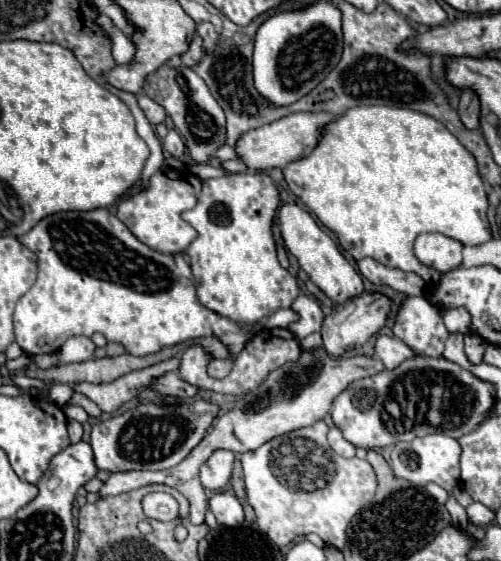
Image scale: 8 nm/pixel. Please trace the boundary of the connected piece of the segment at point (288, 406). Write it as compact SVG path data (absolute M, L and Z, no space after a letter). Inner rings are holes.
M316 348L314 352L302 352L298 362L284 364L282 368L270 372L270 376L264 380L264 384L252 392L248 392L240 402L236 402L226 414L222 414L214 428L208 432L208 436L174 468L168 470L156 470L156 472L118 472L110 474L104 486L100 488L100 496L118 496L124 492L130 492L134 488L142 488L146 484L166 484L172 488L180 488L180 492L190 502L190 522L202 524L204 514L208 510L208 498L204 492L204 486L200 484L198 472L200 466L212 456L214 450L230 450L230 452L248 452L260 448L260 444L266 444L268 440L282 436L284 432L292 432L296 428L312 426L314 422L322 420L332 406L332 400L354 380L374 376L384 370L384 364L380 364L378 358L368 356L350 356L350 358L332 358L326 354L324 348Z

